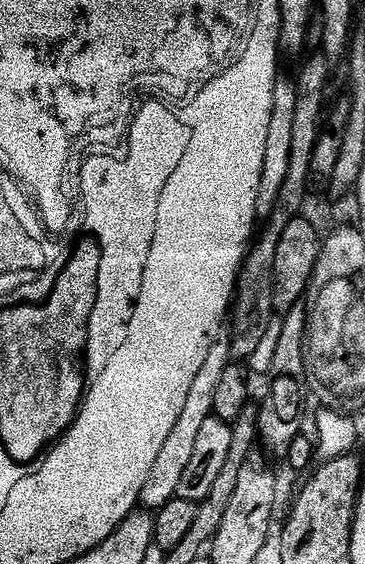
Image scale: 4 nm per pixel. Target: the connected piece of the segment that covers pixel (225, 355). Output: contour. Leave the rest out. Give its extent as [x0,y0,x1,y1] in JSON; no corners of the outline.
[139,339,232,510]

